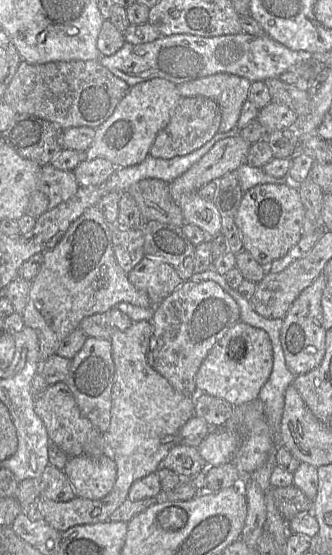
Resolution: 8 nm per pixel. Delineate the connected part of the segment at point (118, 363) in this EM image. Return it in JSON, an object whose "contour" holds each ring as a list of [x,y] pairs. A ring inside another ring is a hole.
{"contour":[[[151,321],[132,323],[126,330],[114,329],[110,341],[115,373],[112,385],[110,425],[105,433],[108,453],[117,468],[111,492],[98,500],[75,497],[67,502],[42,499],[43,520],[60,532],[71,527],[109,520],[111,514],[128,498],[133,483],[157,473],[161,461],[179,444],[181,427],[195,416],[195,399],[172,387],[169,381],[148,363],[149,342],[153,333]]]}

